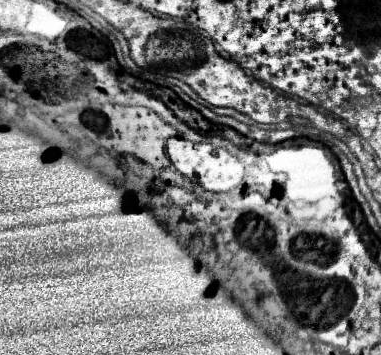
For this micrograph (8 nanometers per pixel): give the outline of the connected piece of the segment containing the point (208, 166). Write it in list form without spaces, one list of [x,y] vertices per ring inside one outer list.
[[[169,138],[167,156],[183,176],[187,176],[191,182],[201,184],[209,192],[229,192],[243,180],[243,164],[225,148],[213,148],[211,144],[197,144],[185,138]]]

